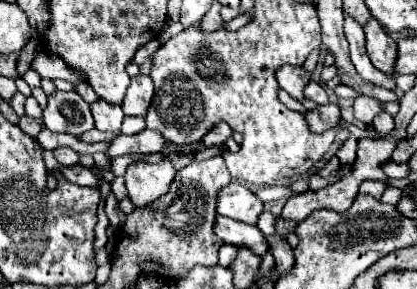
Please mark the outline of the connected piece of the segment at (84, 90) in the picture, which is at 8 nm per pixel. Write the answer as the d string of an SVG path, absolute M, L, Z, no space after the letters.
M79 81L79 83L75 85L75 91L77 91L87 103L93 103L93 101L99 97L99 95L91 89L91 85L87 85L87 81Z

